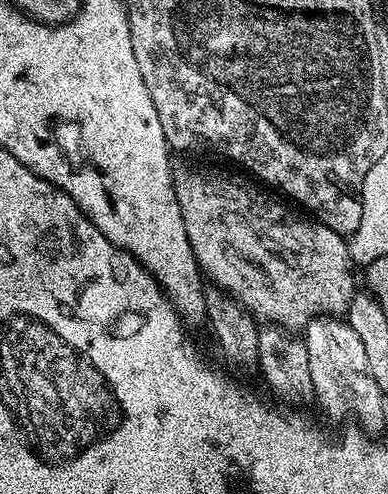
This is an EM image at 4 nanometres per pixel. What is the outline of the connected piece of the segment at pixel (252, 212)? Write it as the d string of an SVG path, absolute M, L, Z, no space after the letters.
M179 165L174 167L173 177L181 220L185 220L185 232L199 261L200 271L207 278L211 277L210 281L229 297L238 300L256 323L274 324L287 332L299 332L314 318L346 315L357 286L351 275L353 263L344 235L302 213L294 214L290 205L282 206L278 197L270 198L266 189L246 177L238 178L223 170L194 170L191 166Z

